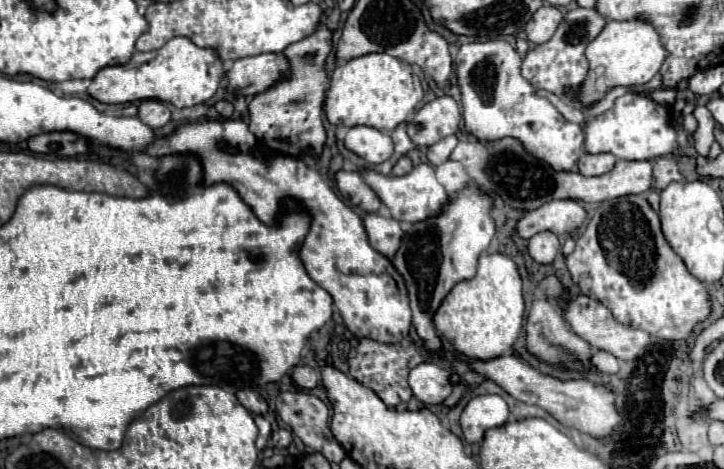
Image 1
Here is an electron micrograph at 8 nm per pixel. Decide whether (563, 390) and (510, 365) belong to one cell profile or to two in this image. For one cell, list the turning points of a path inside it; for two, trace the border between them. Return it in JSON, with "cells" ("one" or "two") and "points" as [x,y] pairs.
{"cells":"one","points":[[536,379]]}

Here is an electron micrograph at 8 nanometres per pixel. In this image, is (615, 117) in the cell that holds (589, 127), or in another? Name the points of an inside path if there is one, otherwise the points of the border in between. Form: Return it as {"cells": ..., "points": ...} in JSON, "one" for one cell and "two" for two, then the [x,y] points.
{"cells":"one","points":[[602,126]]}

